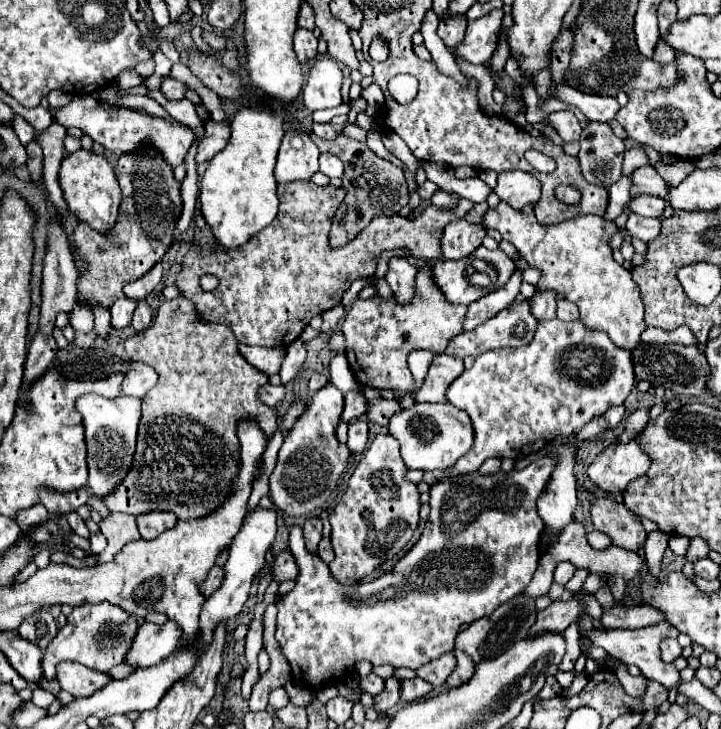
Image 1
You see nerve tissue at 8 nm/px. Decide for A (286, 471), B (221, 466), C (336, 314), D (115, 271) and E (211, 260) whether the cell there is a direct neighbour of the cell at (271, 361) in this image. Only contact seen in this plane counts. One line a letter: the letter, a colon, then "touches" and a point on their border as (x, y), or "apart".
A: apart
B: touches (250, 362)
C: apart
D: apart
E: touches (262, 346)

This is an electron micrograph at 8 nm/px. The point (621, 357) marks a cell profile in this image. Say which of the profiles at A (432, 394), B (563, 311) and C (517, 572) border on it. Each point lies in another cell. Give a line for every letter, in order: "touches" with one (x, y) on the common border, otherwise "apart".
A: touches (450, 384)
B: touches (566, 320)
C: touches (462, 474)

